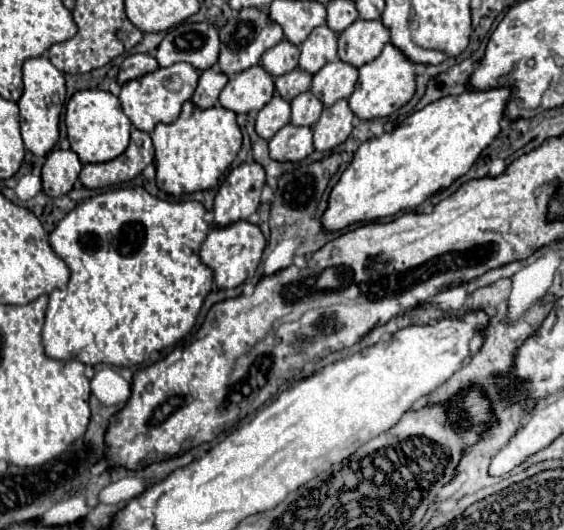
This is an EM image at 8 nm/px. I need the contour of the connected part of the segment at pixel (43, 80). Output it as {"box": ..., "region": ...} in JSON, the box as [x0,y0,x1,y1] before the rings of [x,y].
{"box":[17,57,65,155],"region":[[[35,57],[27,59],[23,65],[23,83],[25,91],[17,101],[23,143],[33,155],[47,155],[59,139],[59,117],[65,105],[65,77],[47,57]]]}

